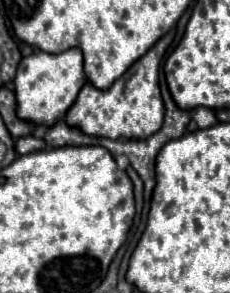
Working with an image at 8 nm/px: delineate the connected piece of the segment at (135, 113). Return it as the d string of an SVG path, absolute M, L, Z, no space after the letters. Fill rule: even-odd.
M175 29L163 35L107 91L101 91L91 83L85 83L75 103L67 111L65 121L69 125L81 125L83 133L95 137L149 137L149 133L157 133L157 129L161 129L161 121L165 115L165 107L159 91L159 65L173 37L175 37Z

